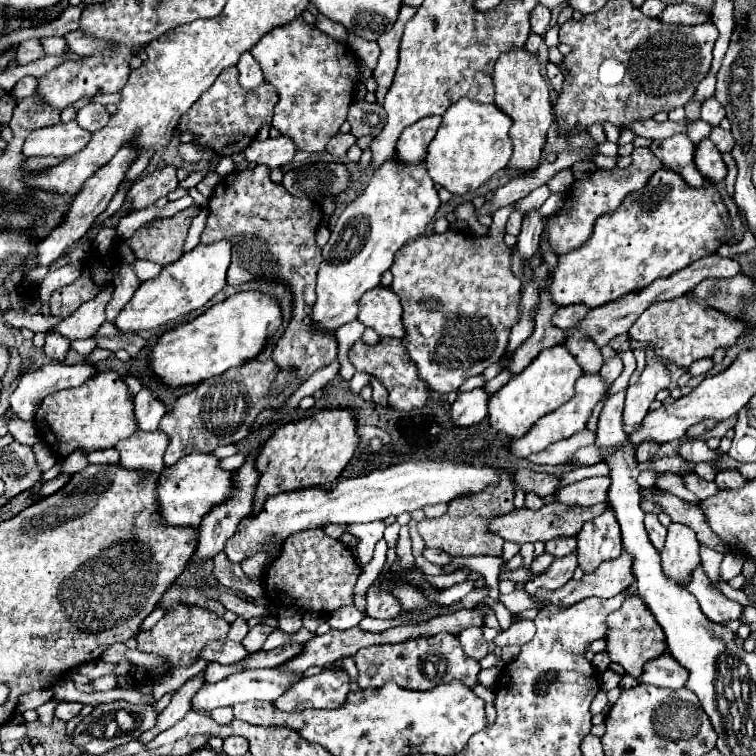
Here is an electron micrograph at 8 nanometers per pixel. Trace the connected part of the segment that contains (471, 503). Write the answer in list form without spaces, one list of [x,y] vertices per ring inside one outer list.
[[[502,476],[498,486],[486,488],[486,492],[478,492],[478,496],[458,496],[454,504],[448,504],[448,510],[440,518],[424,518],[418,522],[418,532],[424,538],[428,548],[440,548],[450,556],[500,556],[502,554],[502,537],[490,532],[488,520],[492,516],[500,516],[514,510],[514,482],[510,476]]]

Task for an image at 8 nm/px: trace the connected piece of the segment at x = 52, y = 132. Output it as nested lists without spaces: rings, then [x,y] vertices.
[[[76,122],[56,124],[48,128],[34,130],[22,148],[22,154],[28,156],[72,156],[80,152],[90,140],[90,132],[82,130]]]

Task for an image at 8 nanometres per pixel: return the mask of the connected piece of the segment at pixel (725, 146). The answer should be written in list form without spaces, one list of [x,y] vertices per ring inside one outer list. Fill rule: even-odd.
[[[714,126],[712,132],[710,132],[710,140],[718,146],[720,152],[730,152],[732,146],[734,146],[734,138],[728,130],[722,130],[720,126]]]

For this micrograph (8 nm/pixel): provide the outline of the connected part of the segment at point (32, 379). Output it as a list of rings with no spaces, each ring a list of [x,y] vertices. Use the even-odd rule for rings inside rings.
[[[62,362],[46,364],[42,370],[24,374],[20,378],[18,388],[10,396],[10,406],[22,420],[32,420],[44,396],[64,388],[82,386],[84,380],[90,380],[98,372],[100,370],[92,364],[76,364],[76,366],[68,366]]]

